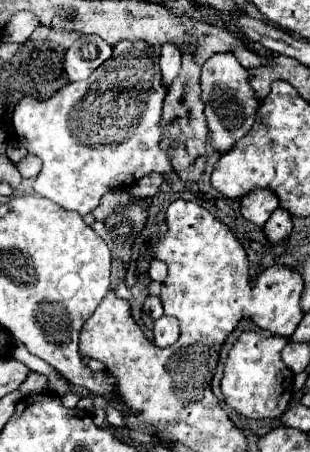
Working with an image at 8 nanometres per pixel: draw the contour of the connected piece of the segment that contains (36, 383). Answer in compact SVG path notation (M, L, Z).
M30 372L30 376L26 378L26 382L20 386L20 394L28 396L28 394L40 394L48 390L48 380L42 374Z

